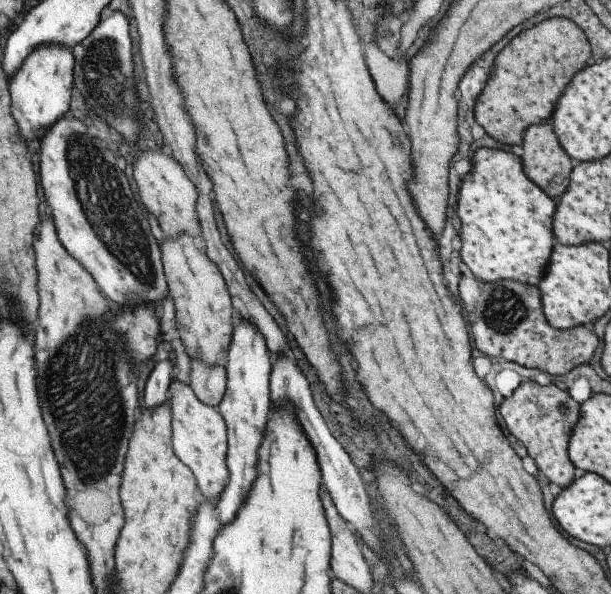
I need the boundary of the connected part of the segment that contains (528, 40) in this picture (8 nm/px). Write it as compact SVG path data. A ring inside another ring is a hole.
M565 18L542 20L539 25L513 37L497 55L485 89L475 103L478 132L486 132L501 143L522 145L525 130L530 125L552 118L565 87L587 66L591 56L592 47L585 32Z

